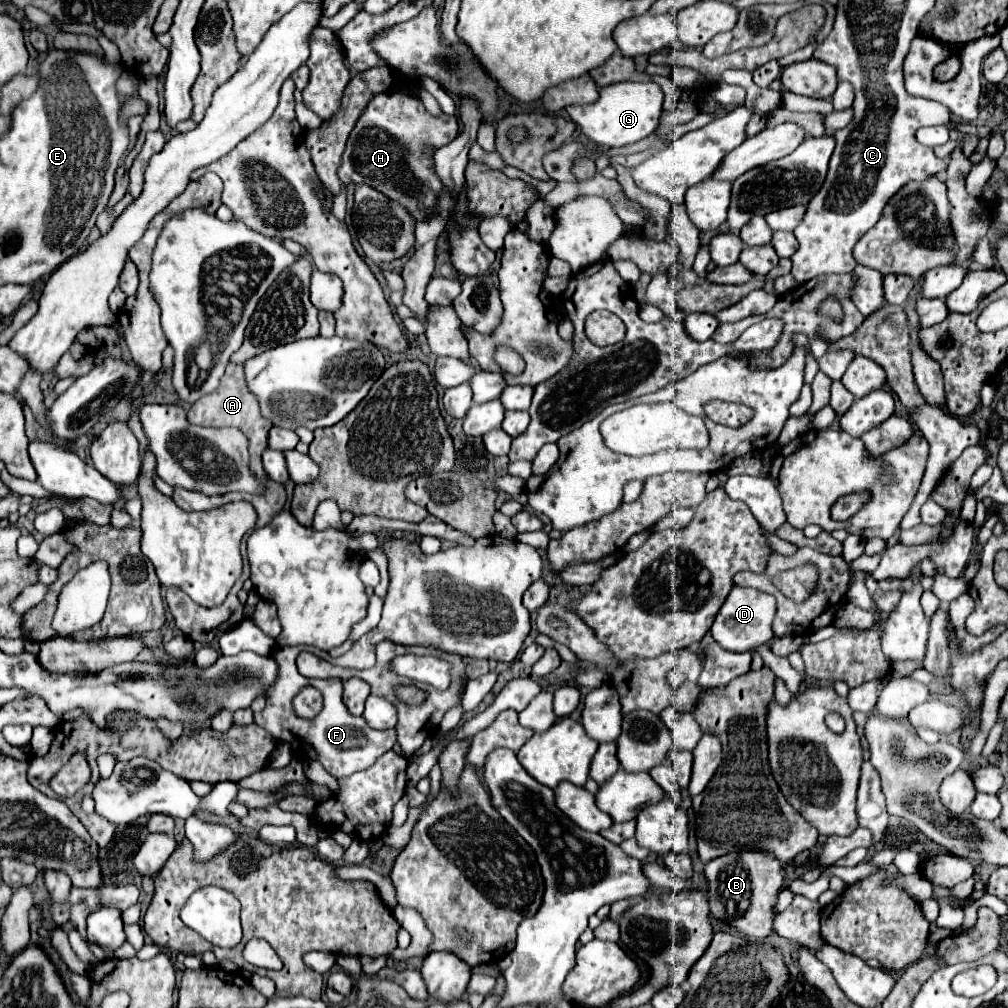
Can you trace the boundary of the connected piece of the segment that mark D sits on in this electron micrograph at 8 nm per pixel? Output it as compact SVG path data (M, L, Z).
M734 585L728 599L724 601L724 605L720 607L714 625L710 629L712 637L716 643L720 643L720 647L724 647L726 651L734 651L734 653L744 653L744 651L754 651L756 647L768 643L774 633L772 633L772 617L776 611L776 599L764 591L756 591L752 587L740 587Z

